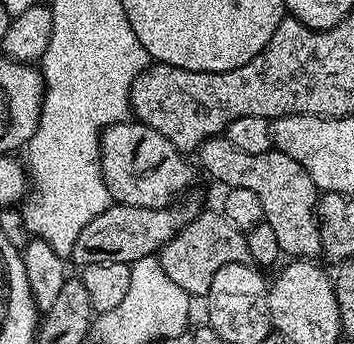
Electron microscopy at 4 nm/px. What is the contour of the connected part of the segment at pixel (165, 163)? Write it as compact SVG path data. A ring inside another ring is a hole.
M138 120L118 122L105 128L99 136L99 167L103 169L103 179L109 188L112 203L137 208L161 208L172 205L180 197L179 192L187 189L193 180L193 170L182 151L178 150L161 132L149 128Z

